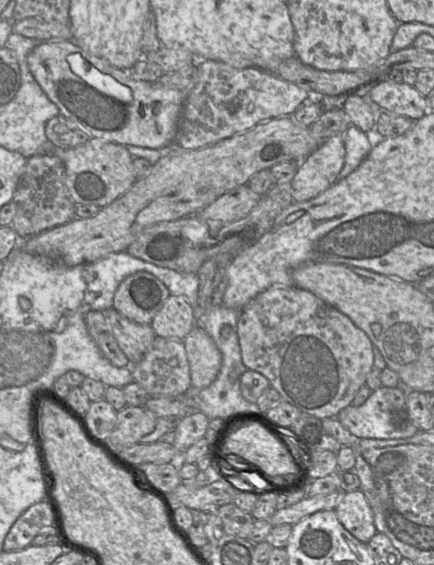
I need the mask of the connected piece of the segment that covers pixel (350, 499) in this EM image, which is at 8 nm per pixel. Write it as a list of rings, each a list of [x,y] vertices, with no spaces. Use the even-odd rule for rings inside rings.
[[[361,490],[344,493],[334,511],[343,527],[362,543],[377,533],[373,511]]]

